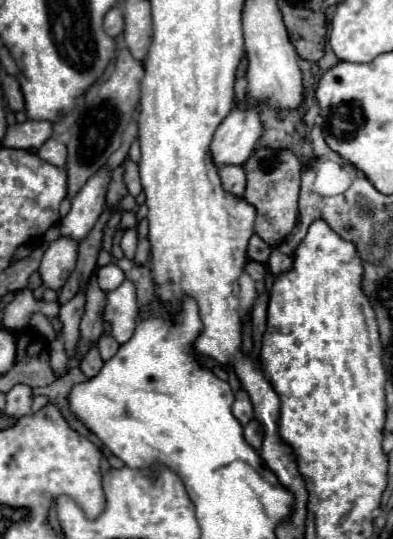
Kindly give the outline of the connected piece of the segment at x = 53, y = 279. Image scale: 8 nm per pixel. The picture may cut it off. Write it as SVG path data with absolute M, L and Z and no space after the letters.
M59 237L49 245L39 265L43 285L49 289L59 289L65 283L65 277L71 275L77 261L79 243L73 237Z

